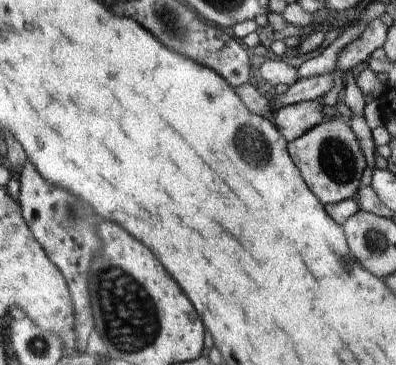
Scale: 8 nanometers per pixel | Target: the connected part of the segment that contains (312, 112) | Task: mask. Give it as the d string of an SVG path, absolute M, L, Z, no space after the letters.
M309 100L306 102L299 102L296 104L289 104L278 108L278 110L272 111L270 115L273 123L277 126L277 129L281 132L281 135L288 141L293 141L298 137L301 137L305 132L308 132L311 128L319 125L324 119L323 105L319 100Z

